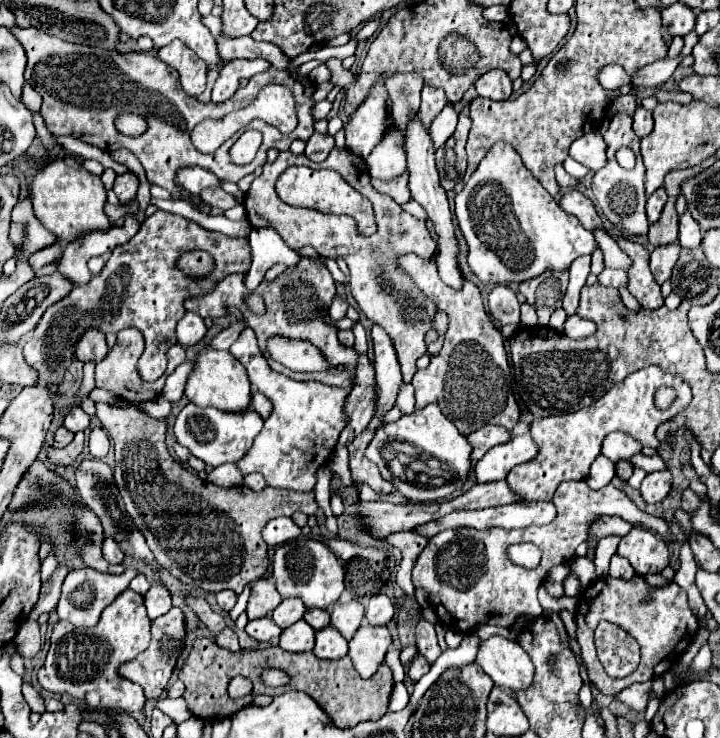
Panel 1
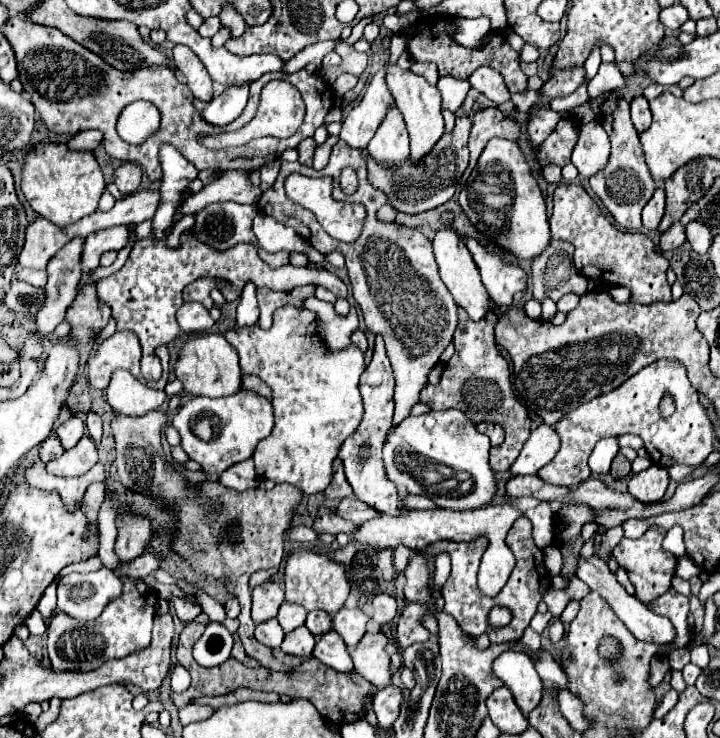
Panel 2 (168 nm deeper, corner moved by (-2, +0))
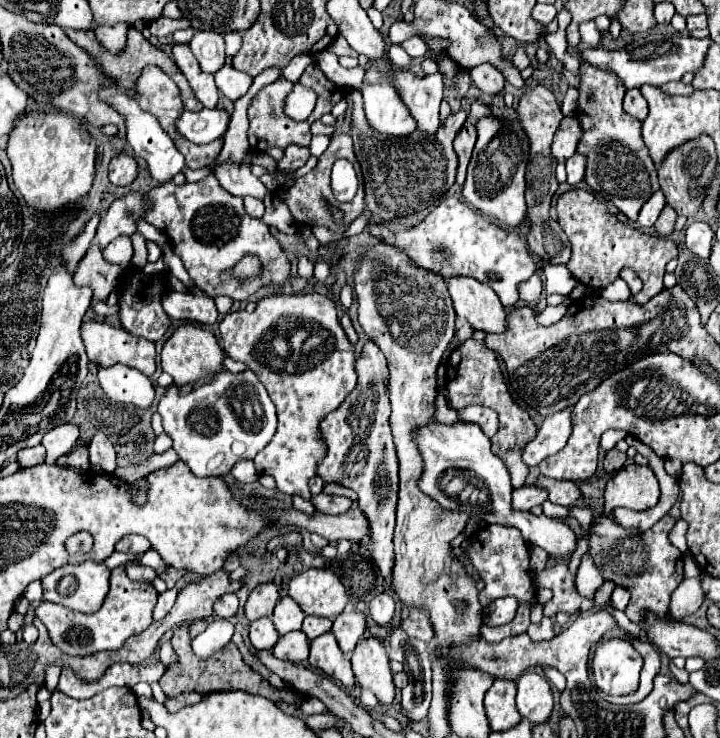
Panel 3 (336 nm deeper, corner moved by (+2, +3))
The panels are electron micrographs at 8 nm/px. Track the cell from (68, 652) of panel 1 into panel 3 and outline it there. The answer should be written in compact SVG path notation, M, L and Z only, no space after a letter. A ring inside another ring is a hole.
M125 567L111 569L111 587L105 597L101 609L93 615L83 615L77 611L69 611L63 605L41 601L35 607L35 615L49 629L51 641L63 649L67 655L91 655L97 651L119 649L131 635L143 633L153 623L153 607L157 603L157 591L151 583L131 581L125 573Z

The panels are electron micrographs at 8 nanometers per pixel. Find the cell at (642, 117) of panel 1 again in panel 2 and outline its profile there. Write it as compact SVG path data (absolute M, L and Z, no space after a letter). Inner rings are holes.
M637 96L631 102L631 118L633 124L637 128L637 132L645 132L651 126L651 110L649 110L649 102L643 96Z

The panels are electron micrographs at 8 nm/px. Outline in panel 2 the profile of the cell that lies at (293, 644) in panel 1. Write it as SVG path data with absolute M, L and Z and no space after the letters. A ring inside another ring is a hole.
M299 626L293 632L285 634L285 640L281 644L281 650L285 654L309 656L313 652L313 646L315 646L315 636L311 636L311 632L307 632L305 626Z

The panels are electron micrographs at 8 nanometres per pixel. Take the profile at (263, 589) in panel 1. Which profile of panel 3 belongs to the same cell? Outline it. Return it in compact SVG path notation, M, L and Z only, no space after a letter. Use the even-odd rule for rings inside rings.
M265 583L265 585L259 585L251 591L247 603L245 603L245 617L249 621L255 621L255 619L261 619L261 617L269 617L275 609L279 601L279 593L277 593L277 587L273 583Z

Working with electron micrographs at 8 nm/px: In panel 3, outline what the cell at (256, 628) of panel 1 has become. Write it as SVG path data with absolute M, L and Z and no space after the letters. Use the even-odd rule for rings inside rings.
M263 617L263 619L257 619L251 623L251 629L249 629L249 639L251 639L251 645L259 651L269 651L273 649L273 645L277 643L279 639L279 633L275 631L275 625L271 619Z

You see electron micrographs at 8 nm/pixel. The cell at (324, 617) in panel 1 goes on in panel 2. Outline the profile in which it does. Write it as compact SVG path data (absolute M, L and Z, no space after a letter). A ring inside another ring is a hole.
M313 610L313 612L307 614L307 622L305 622L305 626L309 628L309 632L311 632L313 636L321 636L321 634L325 634L325 632L331 630L333 620L331 620L331 616L329 616L327 612Z

